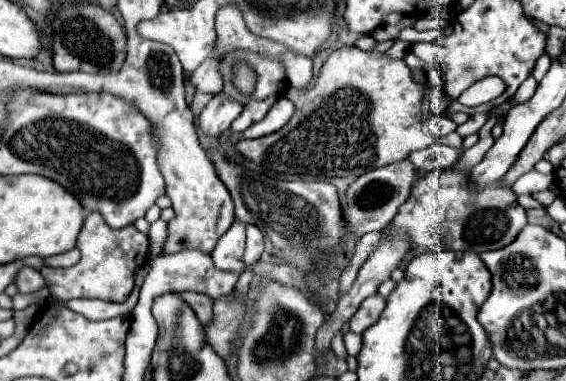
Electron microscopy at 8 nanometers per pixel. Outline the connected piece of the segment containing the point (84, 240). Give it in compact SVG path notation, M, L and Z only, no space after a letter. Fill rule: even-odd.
M88 213L78 235L78 249L82 257L76 265L66 269L42 267L42 275L50 283L50 291L56 299L102 299L112 303L124 303L134 289L134 271L148 259L148 237L134 225L124 229L112 229L100 217L100 213Z

